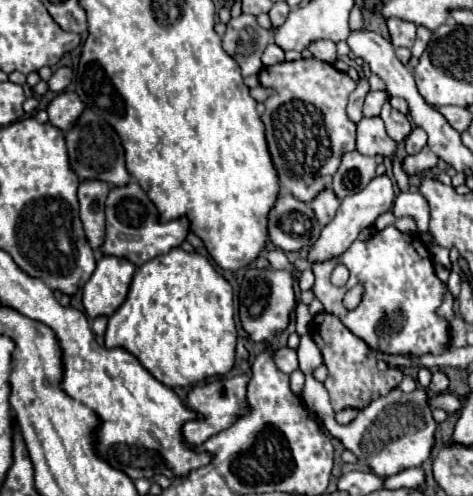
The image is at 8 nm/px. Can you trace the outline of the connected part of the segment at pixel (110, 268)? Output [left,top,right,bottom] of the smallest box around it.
[82,256,134,318]

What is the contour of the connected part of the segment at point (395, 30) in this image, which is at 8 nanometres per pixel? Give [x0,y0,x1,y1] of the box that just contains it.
[386,18,416,48]

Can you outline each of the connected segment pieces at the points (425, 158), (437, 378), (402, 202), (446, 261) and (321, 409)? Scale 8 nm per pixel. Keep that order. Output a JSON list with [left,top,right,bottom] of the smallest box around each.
[[404,148,438,174],[428,370,448,394],[392,192,430,232],[430,245,452,271],[296,334,436,478]]

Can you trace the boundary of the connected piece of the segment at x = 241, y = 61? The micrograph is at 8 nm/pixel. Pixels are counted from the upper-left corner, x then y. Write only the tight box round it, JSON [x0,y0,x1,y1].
[222,14,272,76]

